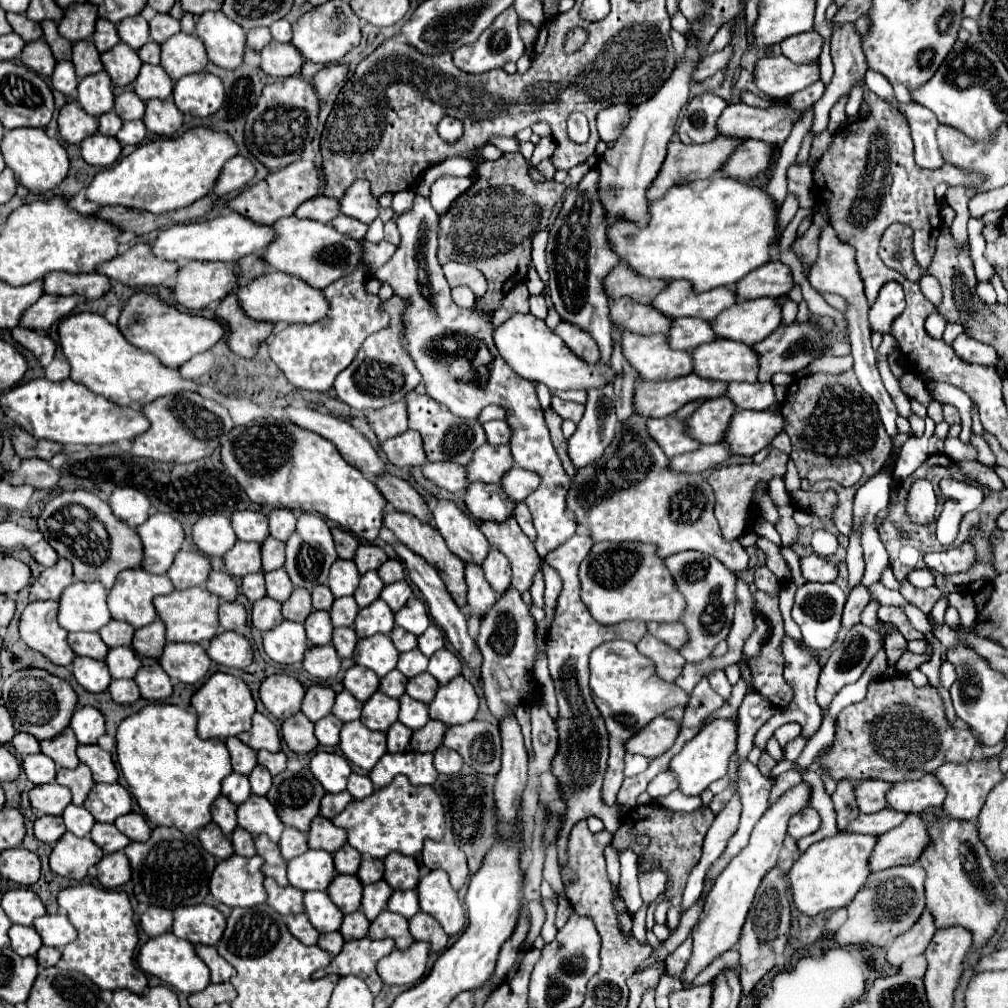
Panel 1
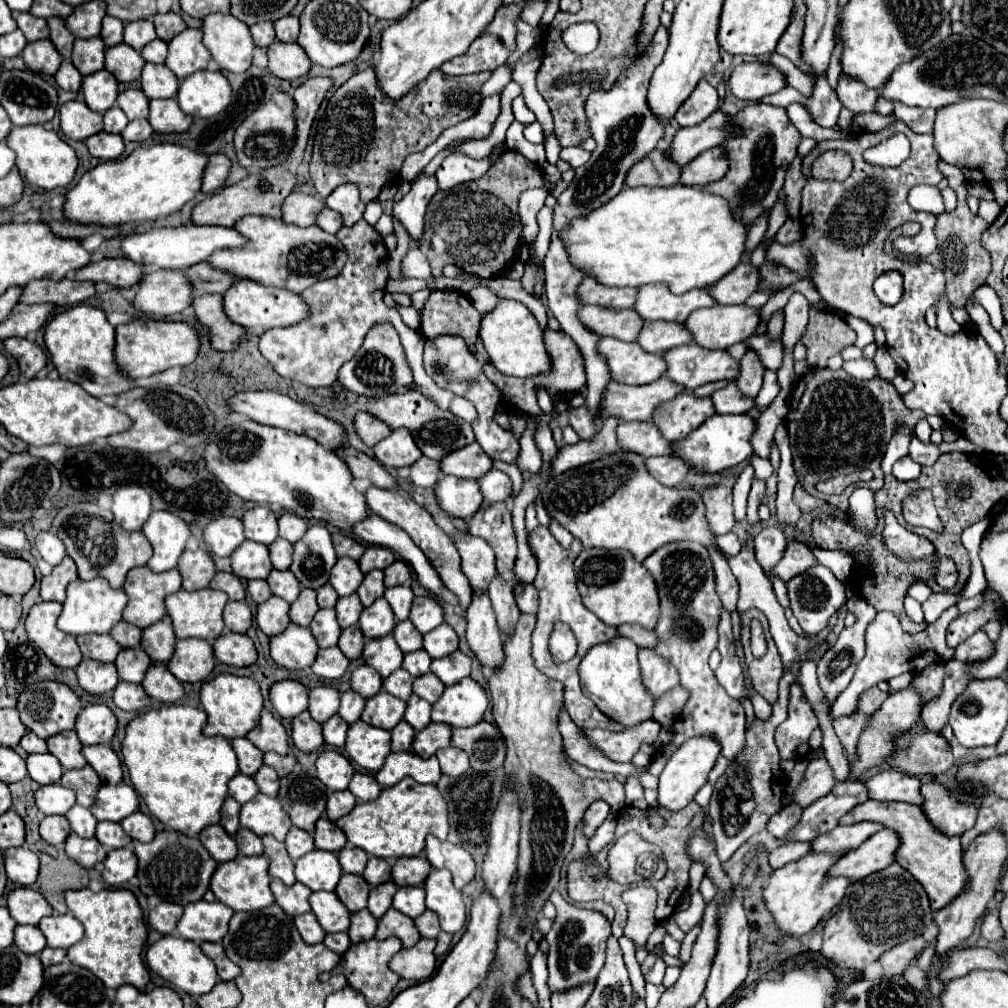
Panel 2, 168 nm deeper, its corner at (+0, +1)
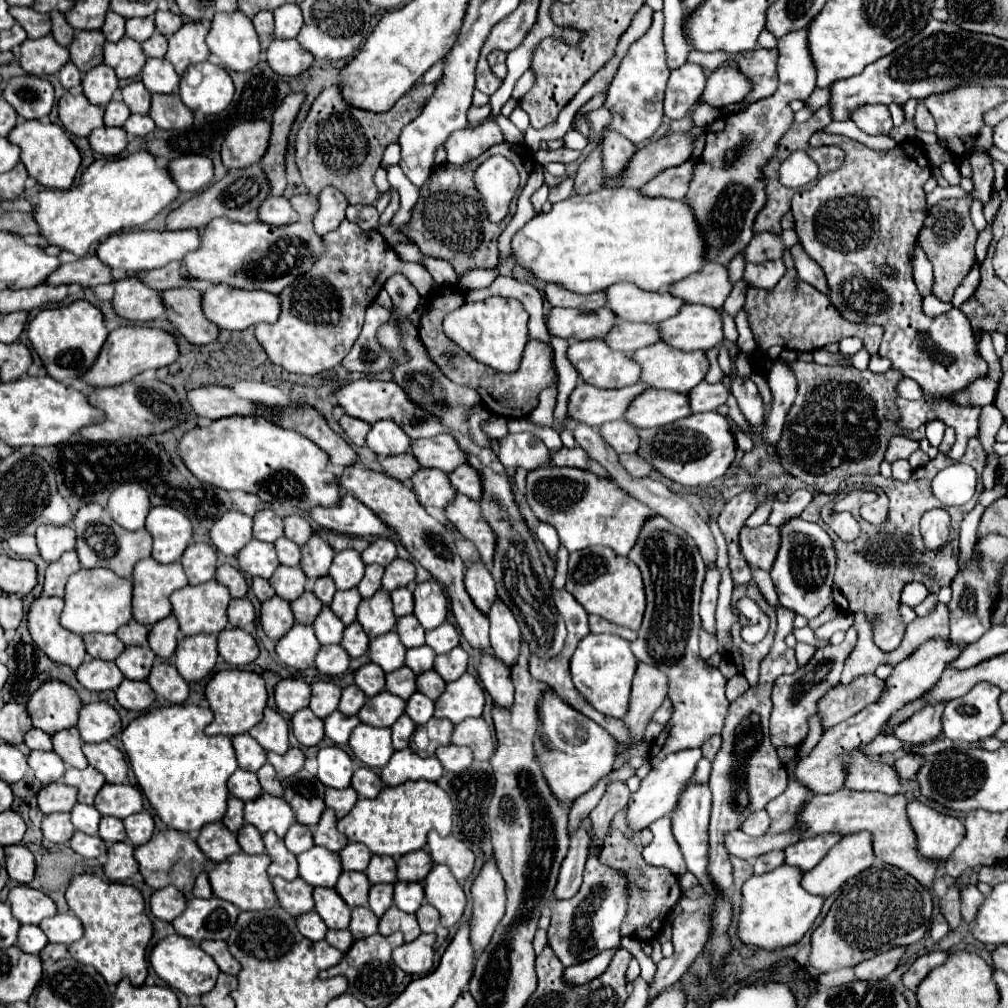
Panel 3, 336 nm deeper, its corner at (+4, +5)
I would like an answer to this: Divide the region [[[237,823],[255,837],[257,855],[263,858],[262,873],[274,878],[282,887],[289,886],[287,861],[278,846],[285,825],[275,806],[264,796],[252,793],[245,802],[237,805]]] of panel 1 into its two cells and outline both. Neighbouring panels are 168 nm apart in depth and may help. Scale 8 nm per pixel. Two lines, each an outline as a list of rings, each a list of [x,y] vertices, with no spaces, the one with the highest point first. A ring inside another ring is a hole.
[[[254,793],[245,802],[237,805],[237,823],[252,836],[267,834],[275,843],[279,843],[285,828],[275,806],[268,798],[256,796]]]
[[[267,834],[255,836],[254,843],[257,855],[264,861],[262,873],[265,877],[274,878],[274,881],[282,887],[289,886],[287,861],[282,857],[278,843],[272,842]]]

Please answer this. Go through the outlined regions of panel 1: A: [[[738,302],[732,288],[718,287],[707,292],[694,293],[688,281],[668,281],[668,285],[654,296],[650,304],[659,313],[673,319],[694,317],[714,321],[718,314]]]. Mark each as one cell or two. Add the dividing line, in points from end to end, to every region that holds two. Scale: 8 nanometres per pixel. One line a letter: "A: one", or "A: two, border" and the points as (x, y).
A: one

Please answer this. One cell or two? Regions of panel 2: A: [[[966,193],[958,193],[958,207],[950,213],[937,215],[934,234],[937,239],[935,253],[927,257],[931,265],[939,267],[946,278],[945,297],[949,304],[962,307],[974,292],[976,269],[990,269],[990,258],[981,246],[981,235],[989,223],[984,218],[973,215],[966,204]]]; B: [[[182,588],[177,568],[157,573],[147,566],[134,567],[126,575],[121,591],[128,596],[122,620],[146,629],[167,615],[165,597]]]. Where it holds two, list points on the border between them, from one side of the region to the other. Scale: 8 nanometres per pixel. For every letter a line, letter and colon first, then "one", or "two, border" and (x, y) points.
A: one
B: one

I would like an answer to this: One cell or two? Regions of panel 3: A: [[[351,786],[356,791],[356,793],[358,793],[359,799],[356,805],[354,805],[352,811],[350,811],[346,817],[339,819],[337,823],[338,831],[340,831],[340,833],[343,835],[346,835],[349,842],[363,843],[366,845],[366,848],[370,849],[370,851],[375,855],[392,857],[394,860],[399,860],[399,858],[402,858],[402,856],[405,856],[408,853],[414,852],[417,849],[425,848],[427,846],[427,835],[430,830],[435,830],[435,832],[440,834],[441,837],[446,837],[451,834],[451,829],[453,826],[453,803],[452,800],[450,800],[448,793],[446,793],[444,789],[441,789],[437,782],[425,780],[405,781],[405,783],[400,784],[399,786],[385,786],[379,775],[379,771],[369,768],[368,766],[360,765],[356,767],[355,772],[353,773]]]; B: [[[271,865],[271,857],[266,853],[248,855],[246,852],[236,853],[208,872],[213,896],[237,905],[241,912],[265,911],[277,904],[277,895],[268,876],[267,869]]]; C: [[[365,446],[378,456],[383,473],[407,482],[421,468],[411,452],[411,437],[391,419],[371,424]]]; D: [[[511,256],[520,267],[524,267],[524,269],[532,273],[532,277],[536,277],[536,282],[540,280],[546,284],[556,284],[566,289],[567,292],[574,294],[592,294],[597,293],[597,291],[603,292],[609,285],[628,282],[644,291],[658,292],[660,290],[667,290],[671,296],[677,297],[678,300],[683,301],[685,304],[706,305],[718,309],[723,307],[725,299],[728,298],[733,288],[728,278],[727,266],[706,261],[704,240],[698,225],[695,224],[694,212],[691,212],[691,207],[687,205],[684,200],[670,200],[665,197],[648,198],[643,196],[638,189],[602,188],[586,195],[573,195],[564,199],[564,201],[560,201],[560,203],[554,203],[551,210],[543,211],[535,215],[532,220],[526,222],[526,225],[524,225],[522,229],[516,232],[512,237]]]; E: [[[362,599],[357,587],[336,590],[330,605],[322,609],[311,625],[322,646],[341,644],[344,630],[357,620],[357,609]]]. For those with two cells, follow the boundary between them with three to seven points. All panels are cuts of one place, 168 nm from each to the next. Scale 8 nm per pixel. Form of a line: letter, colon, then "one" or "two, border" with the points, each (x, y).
A: two, border (385, 786), (373, 798), (359, 798)
B: one
C: two, border (410, 451), (394, 454), (378, 456)
D: two, border (707, 262), (697, 271), (674, 281), (667, 289)
E: two, border (329, 605), (329, 608), (347, 625)

